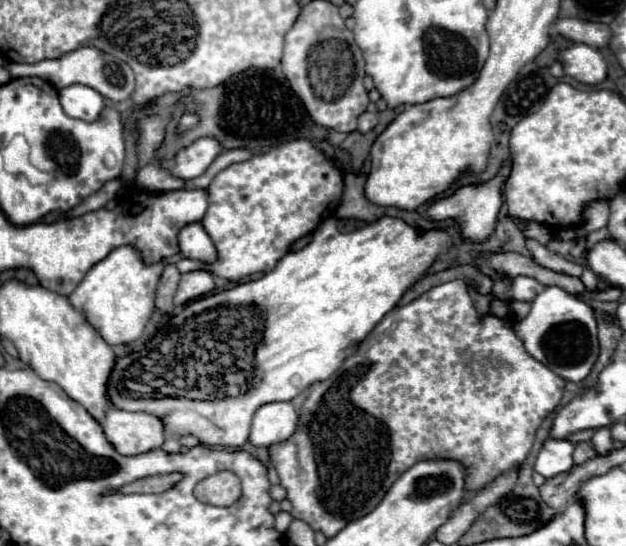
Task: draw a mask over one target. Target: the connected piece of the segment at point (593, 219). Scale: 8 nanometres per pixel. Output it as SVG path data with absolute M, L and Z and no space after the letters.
M593 201L585 209L585 219L583 219L581 227L587 233L591 233L591 231L597 231L597 229L605 227L607 219L609 219L609 205L607 205L607 201Z

